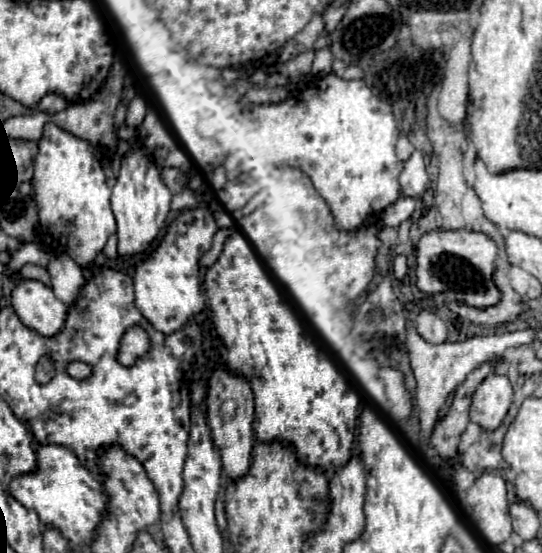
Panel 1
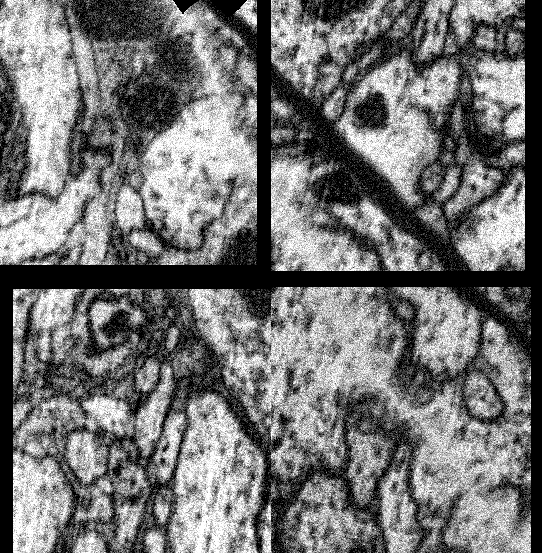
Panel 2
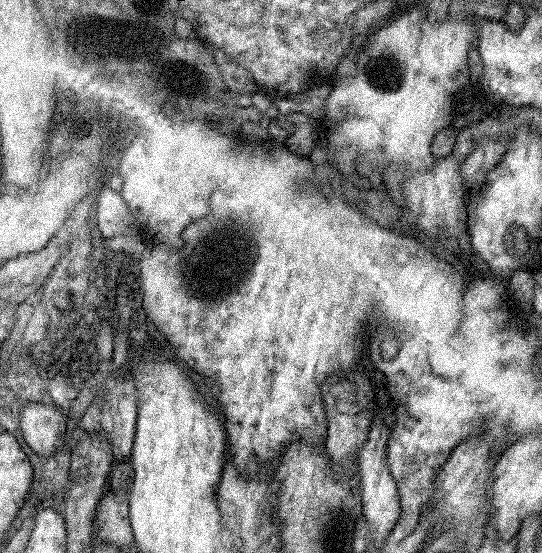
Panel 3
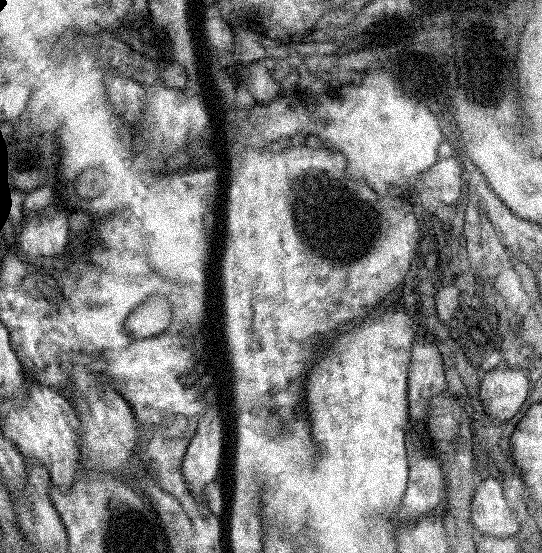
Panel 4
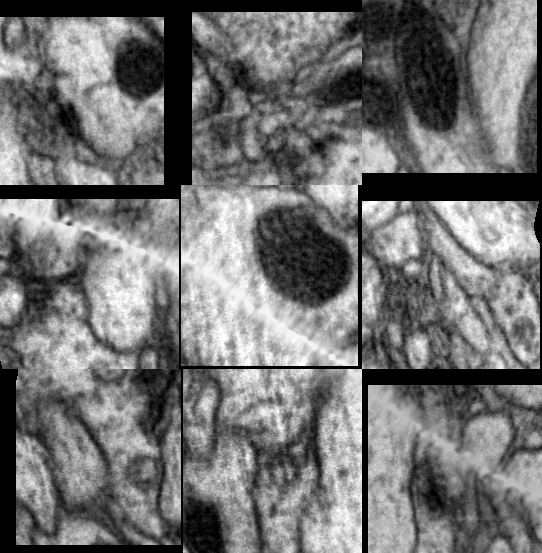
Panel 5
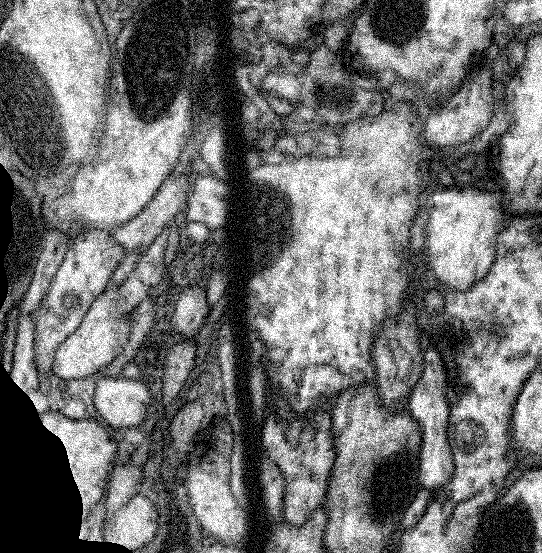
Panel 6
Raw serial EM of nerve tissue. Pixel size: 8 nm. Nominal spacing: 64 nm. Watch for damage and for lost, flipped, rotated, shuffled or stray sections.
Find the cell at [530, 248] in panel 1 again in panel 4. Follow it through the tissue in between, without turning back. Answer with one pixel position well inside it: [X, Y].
[525, 240]

